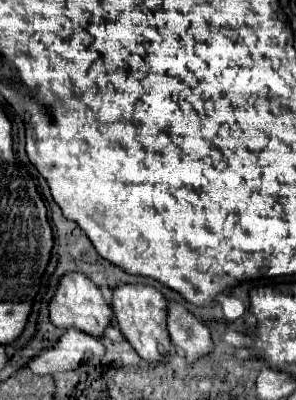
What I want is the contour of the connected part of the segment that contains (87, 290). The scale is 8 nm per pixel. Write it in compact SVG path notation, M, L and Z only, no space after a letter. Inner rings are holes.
M70 273L66 277L62 277L60 281L60 287L50 303L50 319L56 327L60 329L78 329L78 331L84 331L88 335L94 335L94 337L102 337L104 335L104 329L112 325L112 319L114 319L114 313L112 313L112 305L104 299L102 291L82 273Z

